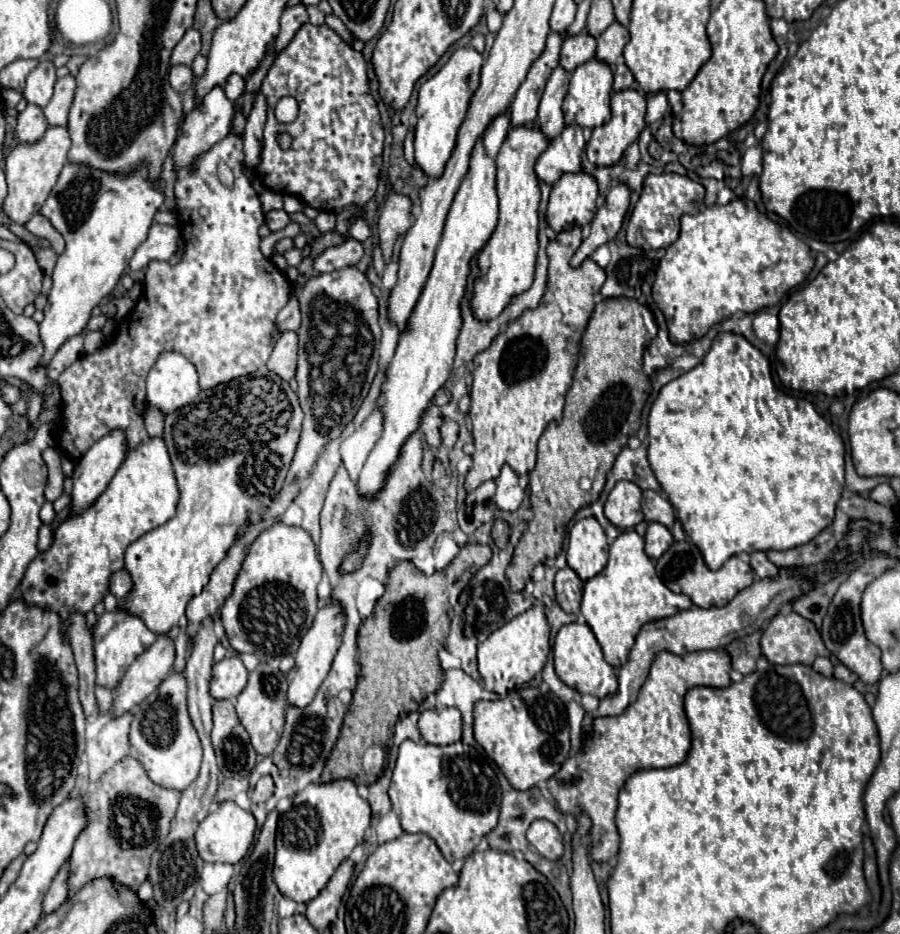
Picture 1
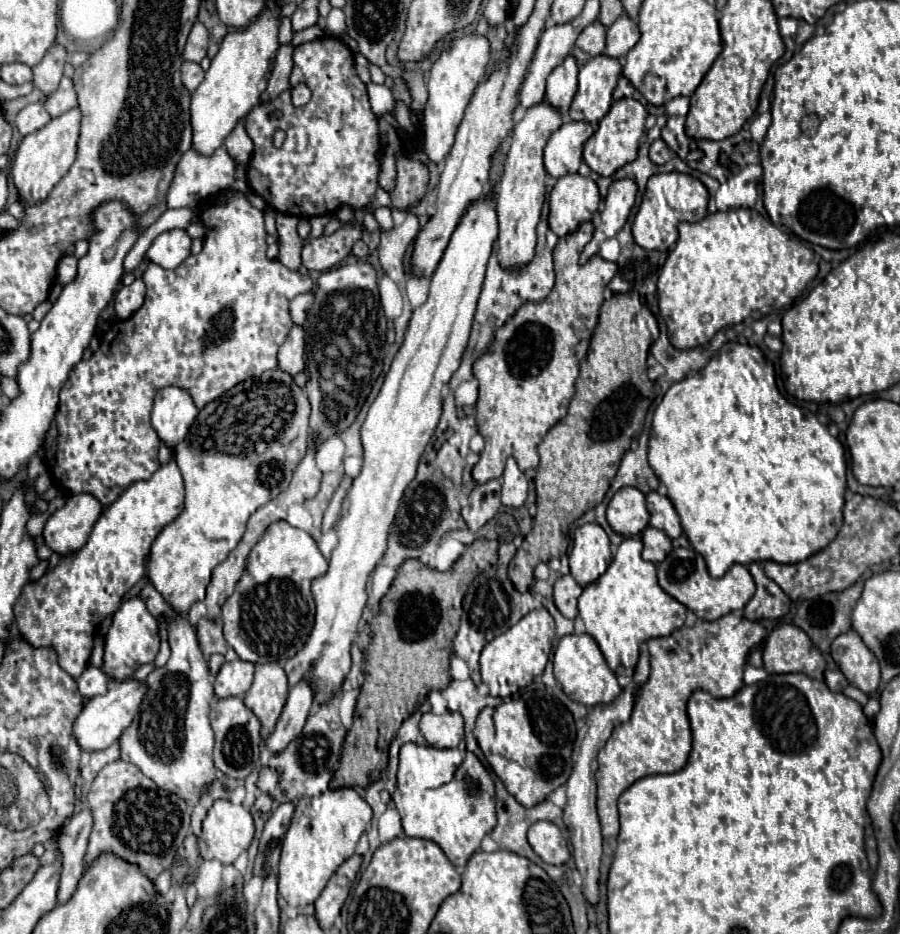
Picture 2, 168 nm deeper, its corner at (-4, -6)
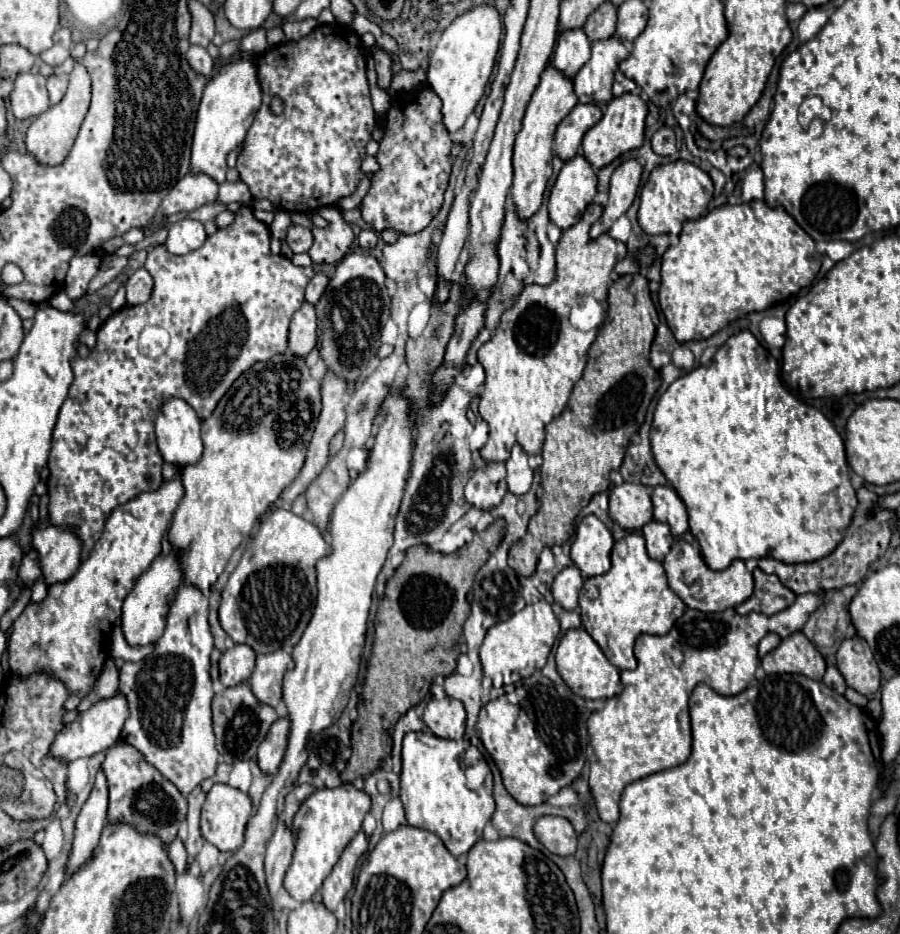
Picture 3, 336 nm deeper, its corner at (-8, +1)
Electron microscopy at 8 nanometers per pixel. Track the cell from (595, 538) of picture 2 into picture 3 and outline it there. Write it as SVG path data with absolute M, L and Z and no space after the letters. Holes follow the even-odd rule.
M587 515L577 527L577 535L571 545L571 561L583 577L603 575L611 567L611 549L611 531L595 515Z

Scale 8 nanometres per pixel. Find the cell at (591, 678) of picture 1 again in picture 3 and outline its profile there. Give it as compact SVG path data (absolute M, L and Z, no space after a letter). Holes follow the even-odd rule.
M569 629L559 641L555 659L557 659L557 671L563 677L563 681L569 685L569 689L575 695L583 699L611 699L619 695L619 691L623 691L623 685L619 681L619 669L607 661L599 645L591 639L591 635L585 629Z

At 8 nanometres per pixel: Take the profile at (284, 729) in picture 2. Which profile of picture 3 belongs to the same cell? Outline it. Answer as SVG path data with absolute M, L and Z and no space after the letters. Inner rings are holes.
M287 717L275 721L259 745L257 765L265 775L275 775L275 767L279 767L279 759L283 759L283 743L287 743Z

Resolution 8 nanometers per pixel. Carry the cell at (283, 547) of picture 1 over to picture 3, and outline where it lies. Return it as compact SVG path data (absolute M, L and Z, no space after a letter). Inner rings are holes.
M275 509L261 523L251 547L243 551L239 565L221 591L219 625L223 631L235 643L249 645L255 653L271 653L279 647L291 651L313 615L317 595L315 563L329 553L331 547L313 523L287 509Z

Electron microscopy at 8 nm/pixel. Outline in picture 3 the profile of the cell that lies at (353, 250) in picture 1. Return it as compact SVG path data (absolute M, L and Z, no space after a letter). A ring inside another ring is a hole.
M363 229L363 231L359 233L359 245L361 245L363 249L373 249L373 247L377 245L377 241L379 241L379 237L377 237L377 233L371 231L371 229Z

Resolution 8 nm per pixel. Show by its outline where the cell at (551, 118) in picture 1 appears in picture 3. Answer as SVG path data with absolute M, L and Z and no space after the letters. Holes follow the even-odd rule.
M569 29L559 33L557 47L553 53L553 65L563 71L567 77L575 77L575 73L587 63L591 57L591 43L583 29Z

